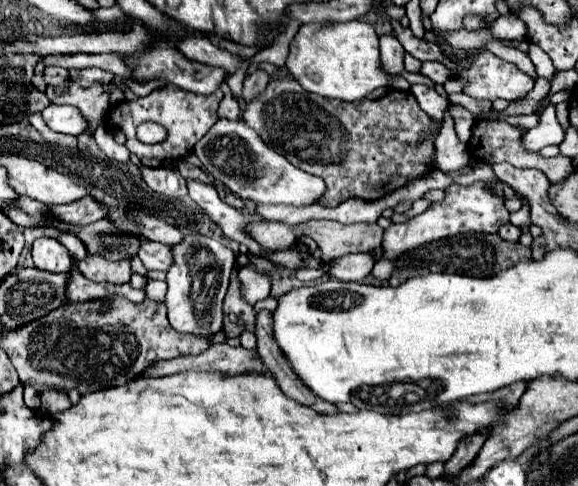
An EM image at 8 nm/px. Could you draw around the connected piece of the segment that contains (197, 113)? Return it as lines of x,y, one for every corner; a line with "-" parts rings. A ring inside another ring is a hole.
175,85
163,87
163,89
155,89
151,91
147,97
139,97
131,103
121,101
121,105
117,105
115,109
111,107
107,113
109,125
115,129
123,129
127,135
127,149
131,153
135,153
139,159
141,157
159,157
159,159
183,159
187,151
193,149
193,145
211,129
211,125
219,119
217,117
217,107
223,99
223,91
215,91
213,95
197,95
185,89
177,89
-
143,121
155,121
159,125
163,125
169,131
169,137
165,139
165,143
157,143
157,145
139,145
137,137
135,137
135,129
139,123

